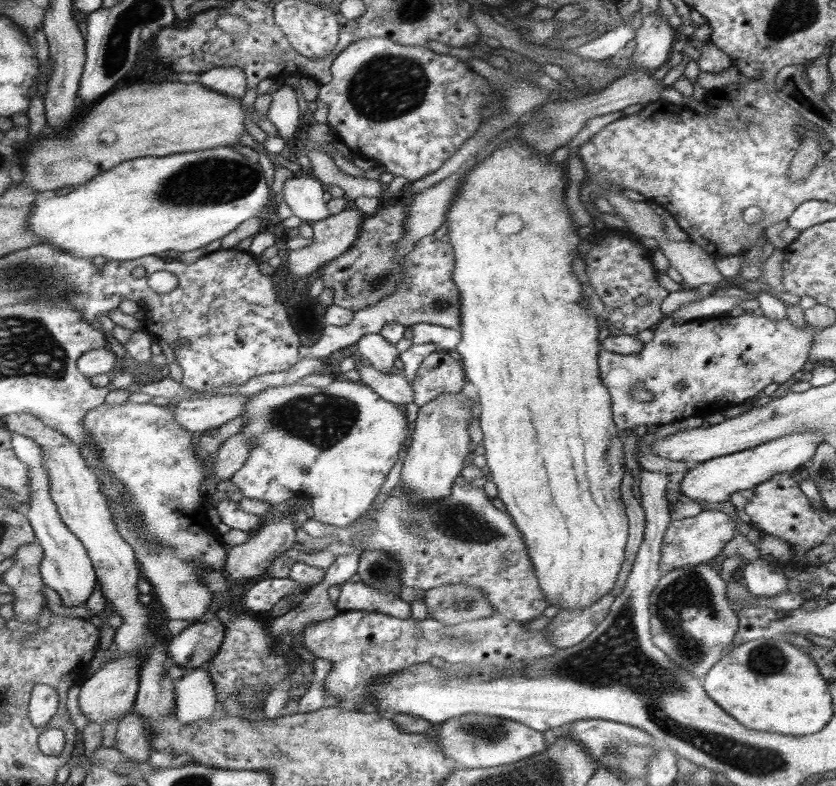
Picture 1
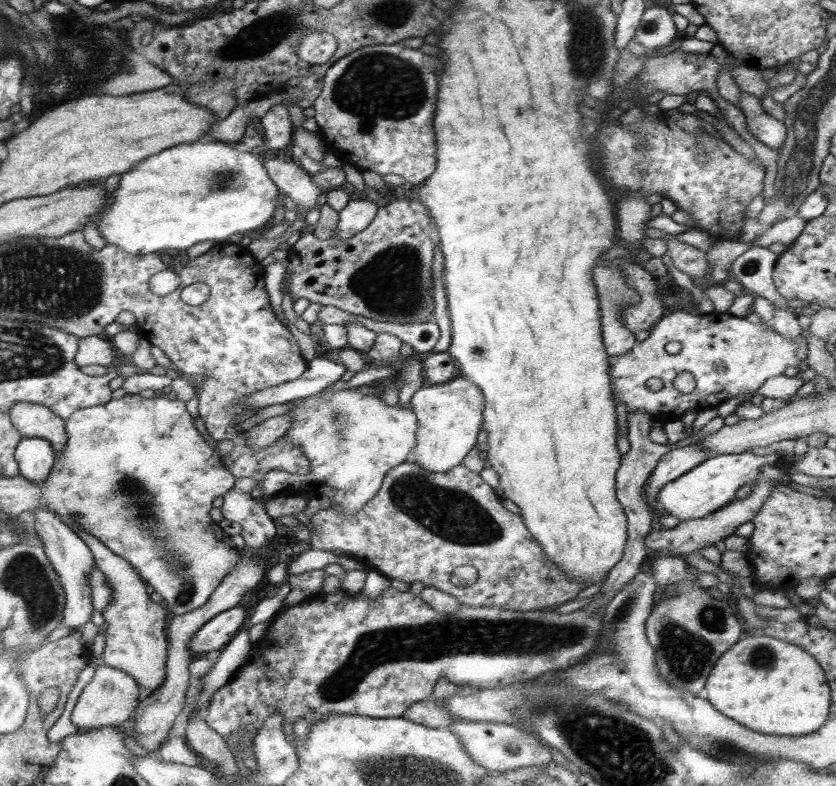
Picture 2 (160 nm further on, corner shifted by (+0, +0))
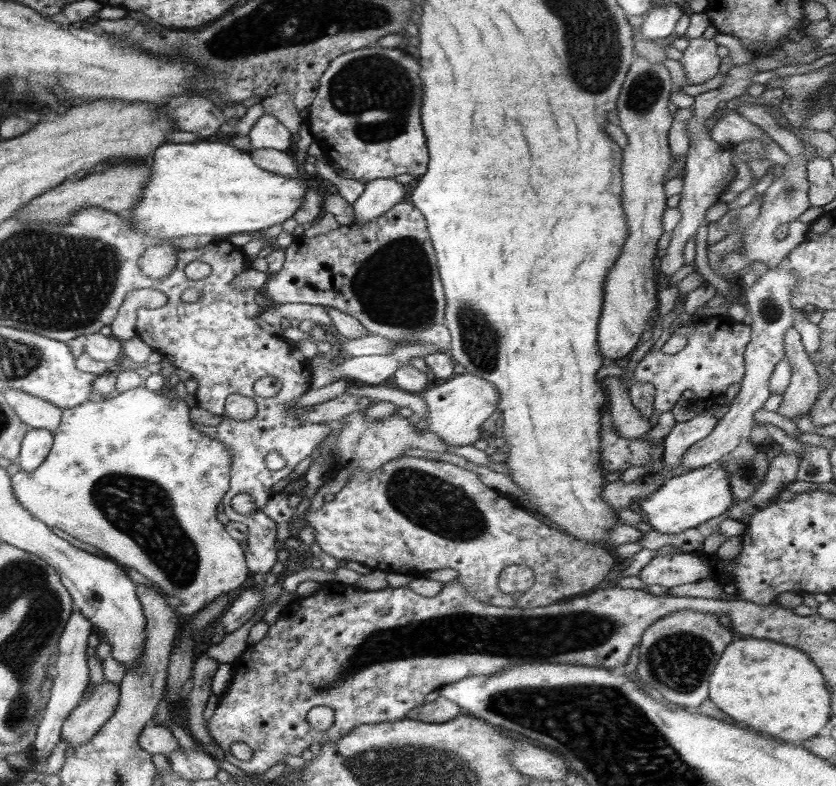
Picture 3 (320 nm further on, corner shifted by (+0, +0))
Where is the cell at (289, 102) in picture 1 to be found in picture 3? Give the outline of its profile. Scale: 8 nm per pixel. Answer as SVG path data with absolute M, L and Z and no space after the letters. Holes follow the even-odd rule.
M264 114L258 117L249 132L254 149L287 151L292 144L292 134L275 116Z

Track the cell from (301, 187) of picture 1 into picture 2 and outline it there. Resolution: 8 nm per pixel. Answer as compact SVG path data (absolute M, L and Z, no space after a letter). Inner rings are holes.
M275 153L261 157L267 174L281 190L283 196L289 196L302 211L318 211L316 201L321 188L311 179L297 161L288 162Z

